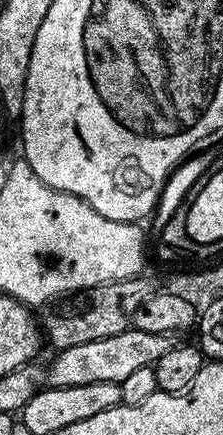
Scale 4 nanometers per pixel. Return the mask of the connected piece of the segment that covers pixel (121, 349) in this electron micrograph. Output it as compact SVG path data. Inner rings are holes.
M129 328L109 339L90 340L89 343L74 344L65 350L55 351L52 363L46 366L46 382L54 388L74 388L74 384L102 384L103 382L121 382L138 368L155 366L174 344L171 334L142 332Z

